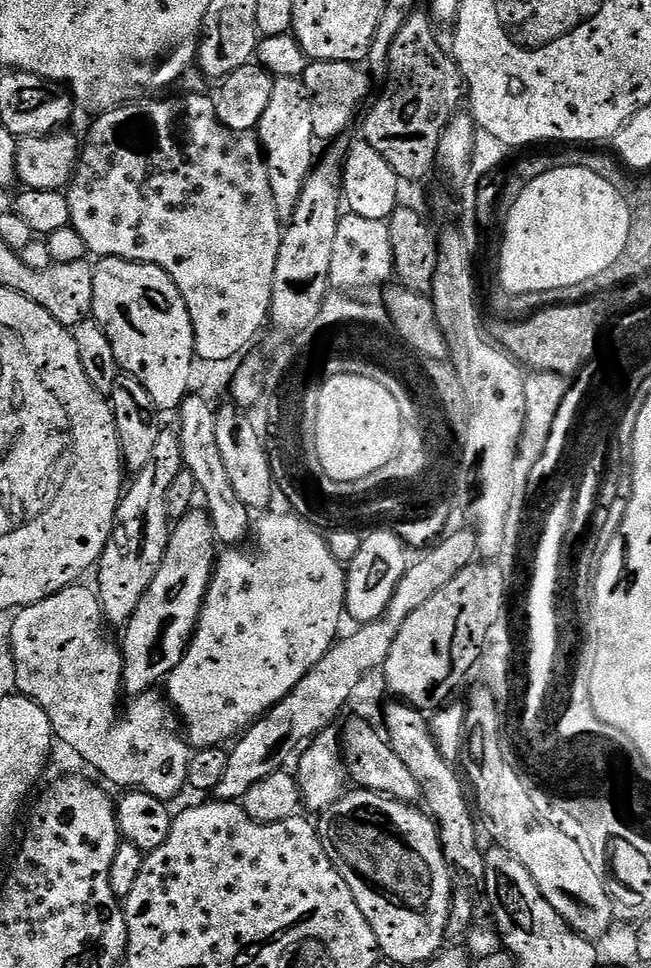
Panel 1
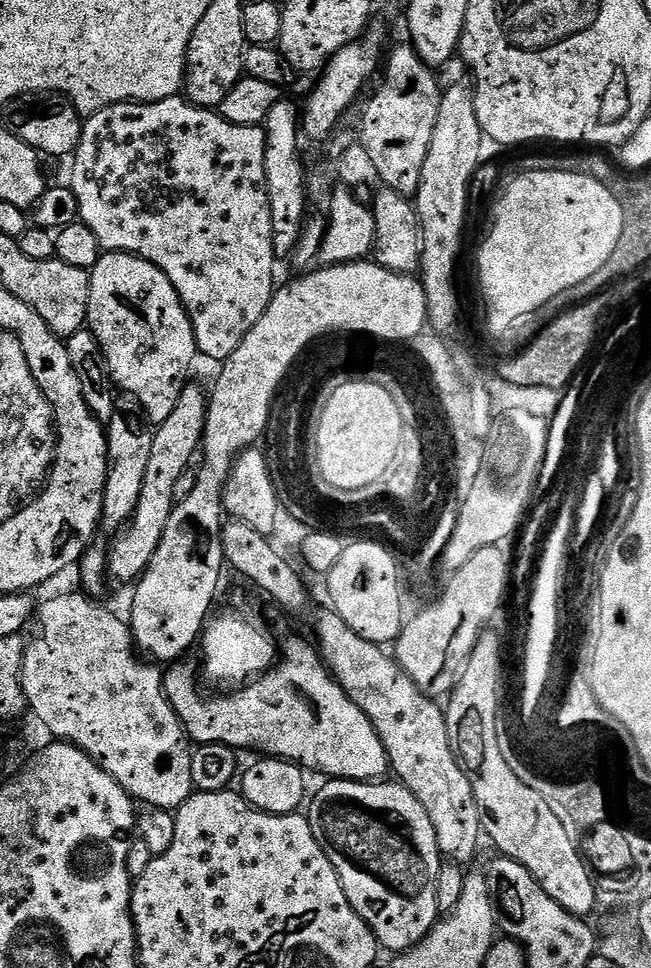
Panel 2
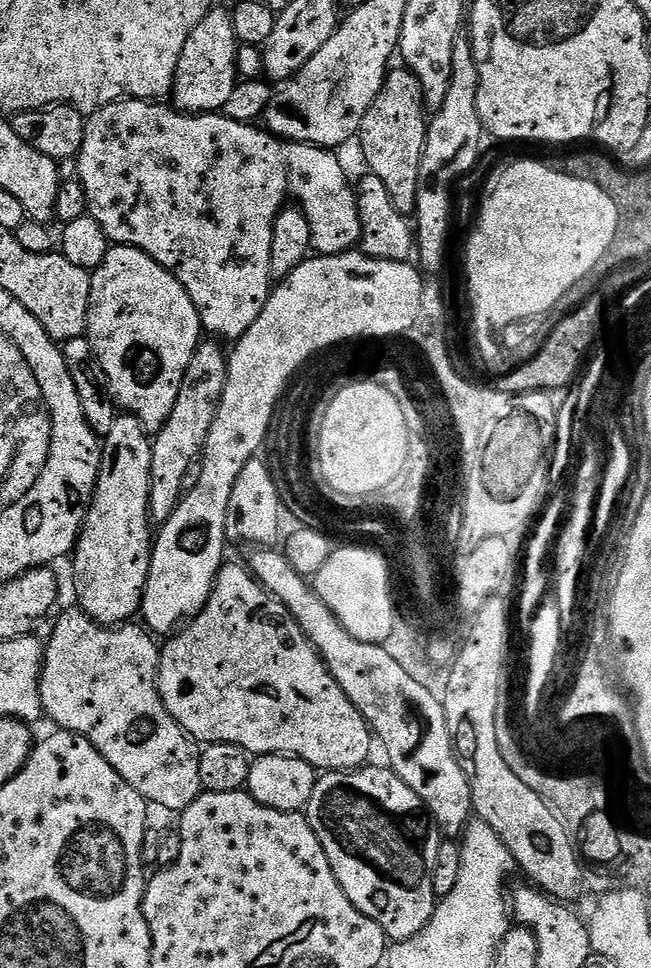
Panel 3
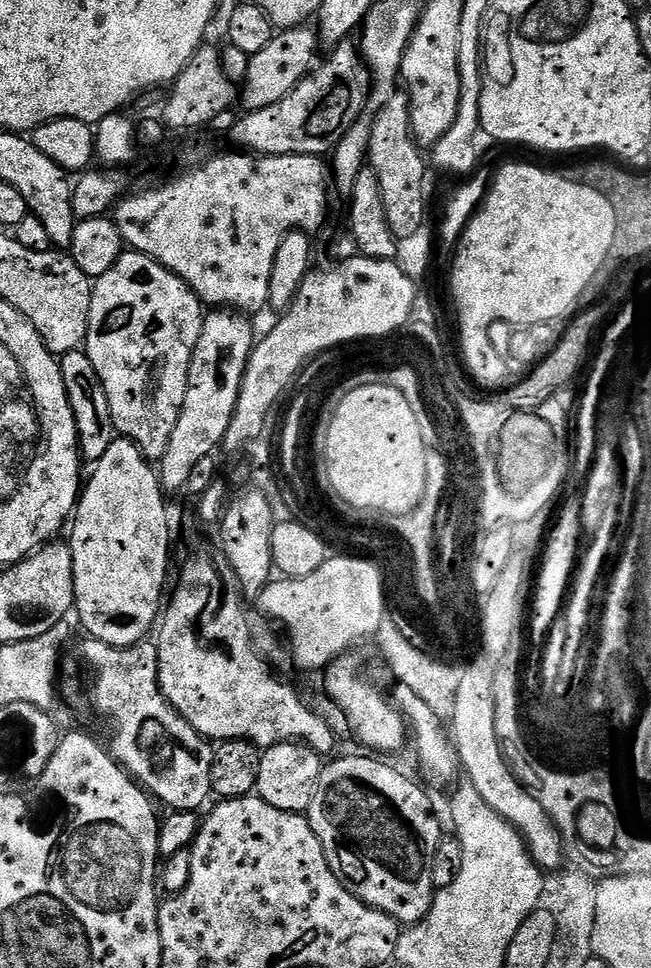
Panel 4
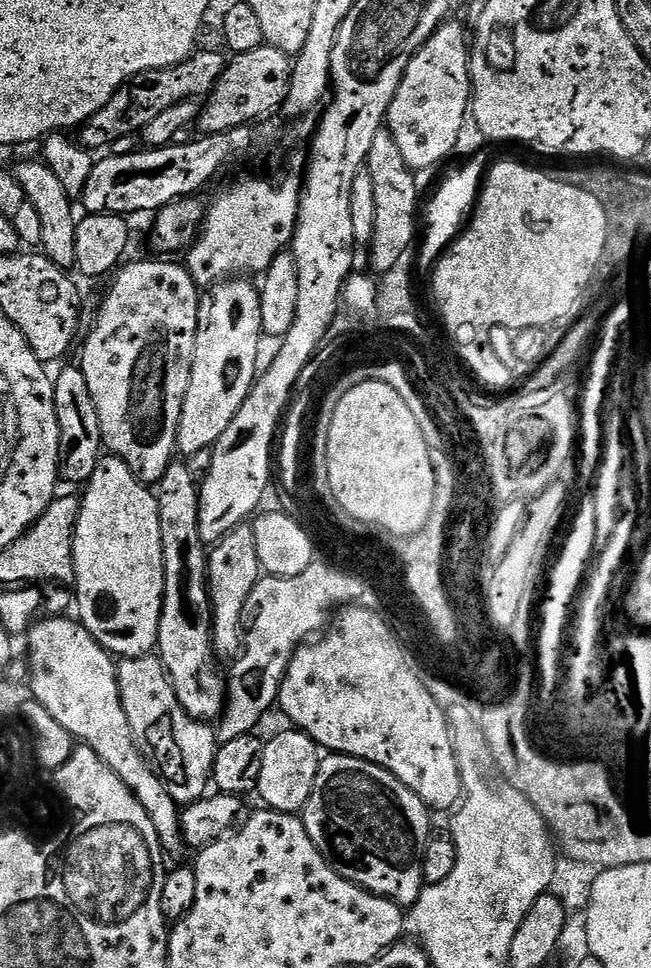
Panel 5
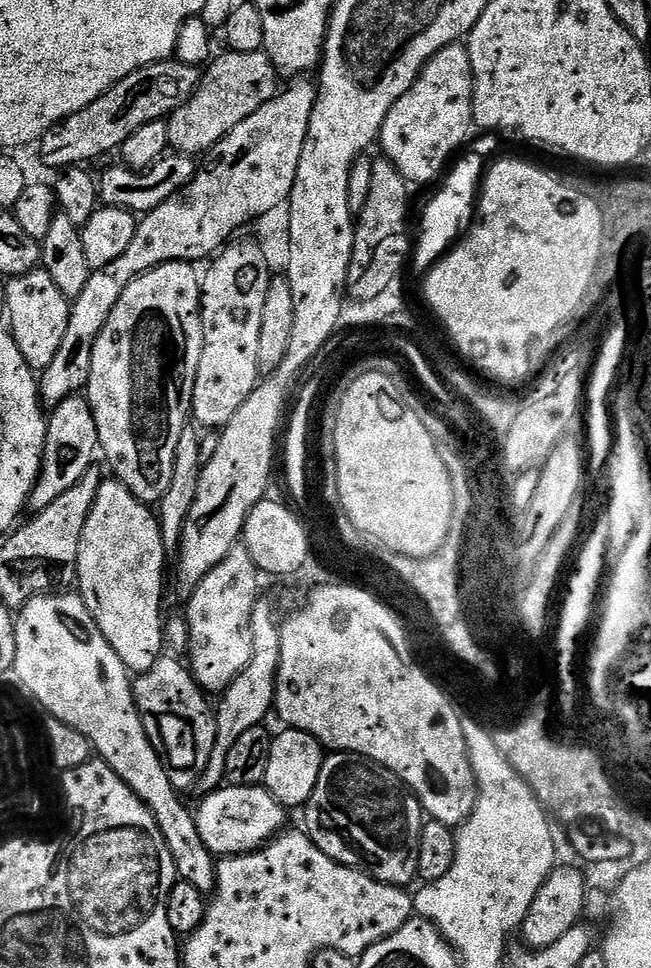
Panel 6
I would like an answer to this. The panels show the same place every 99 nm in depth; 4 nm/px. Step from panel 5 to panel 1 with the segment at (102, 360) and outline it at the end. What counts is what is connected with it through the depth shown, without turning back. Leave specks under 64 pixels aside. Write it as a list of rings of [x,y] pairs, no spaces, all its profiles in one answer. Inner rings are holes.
[[[105,256],[95,261],[94,302],[91,319],[102,326],[106,338],[110,338],[110,346],[114,346],[114,358],[118,362],[121,373],[135,376],[142,386],[146,386],[146,394],[156,403],[161,413],[175,413],[189,395],[190,364],[197,358],[194,346],[194,326],[190,322],[190,310],[186,310],[186,302],[174,286],[172,279],[158,266],[139,264],[137,260],[123,260],[117,256]]]

